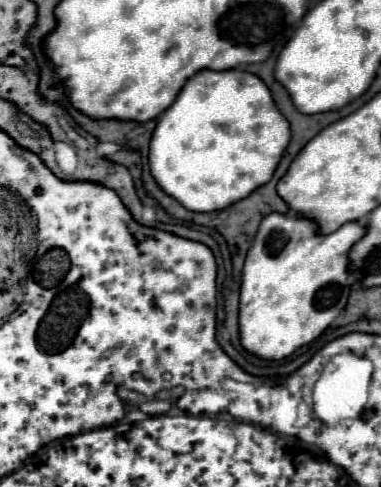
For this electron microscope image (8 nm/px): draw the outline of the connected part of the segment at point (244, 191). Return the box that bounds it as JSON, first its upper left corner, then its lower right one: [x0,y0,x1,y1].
[149,69,291,213]

